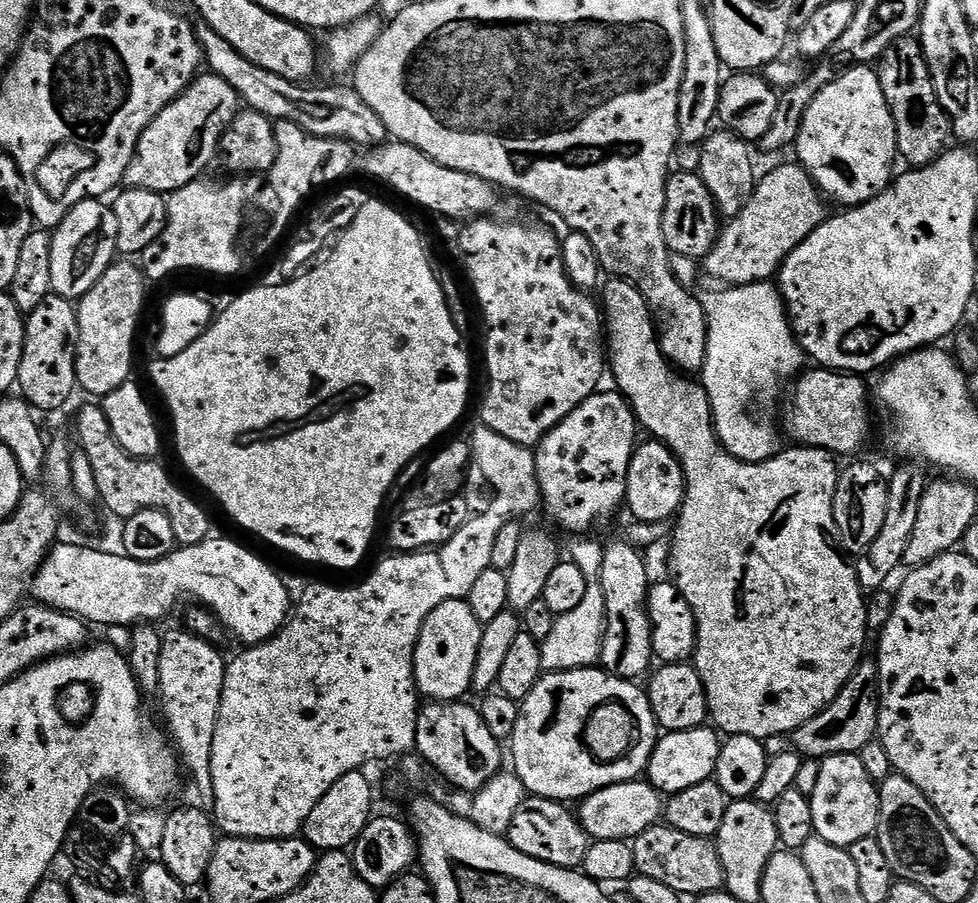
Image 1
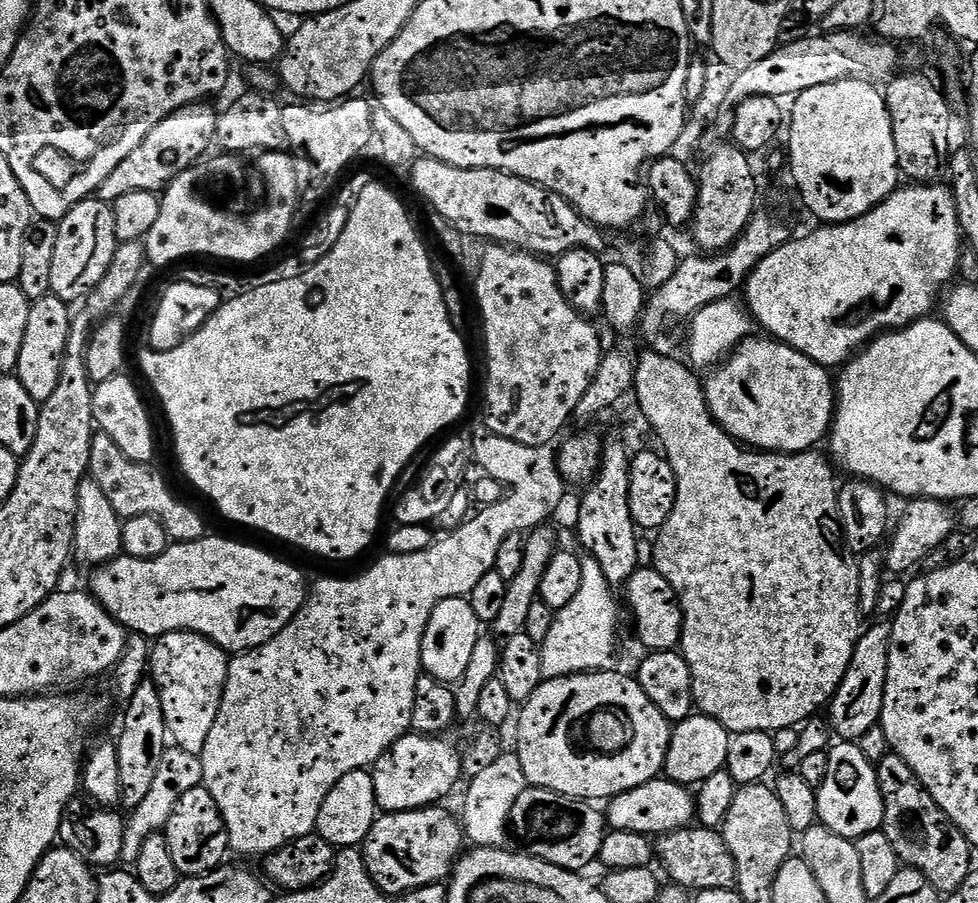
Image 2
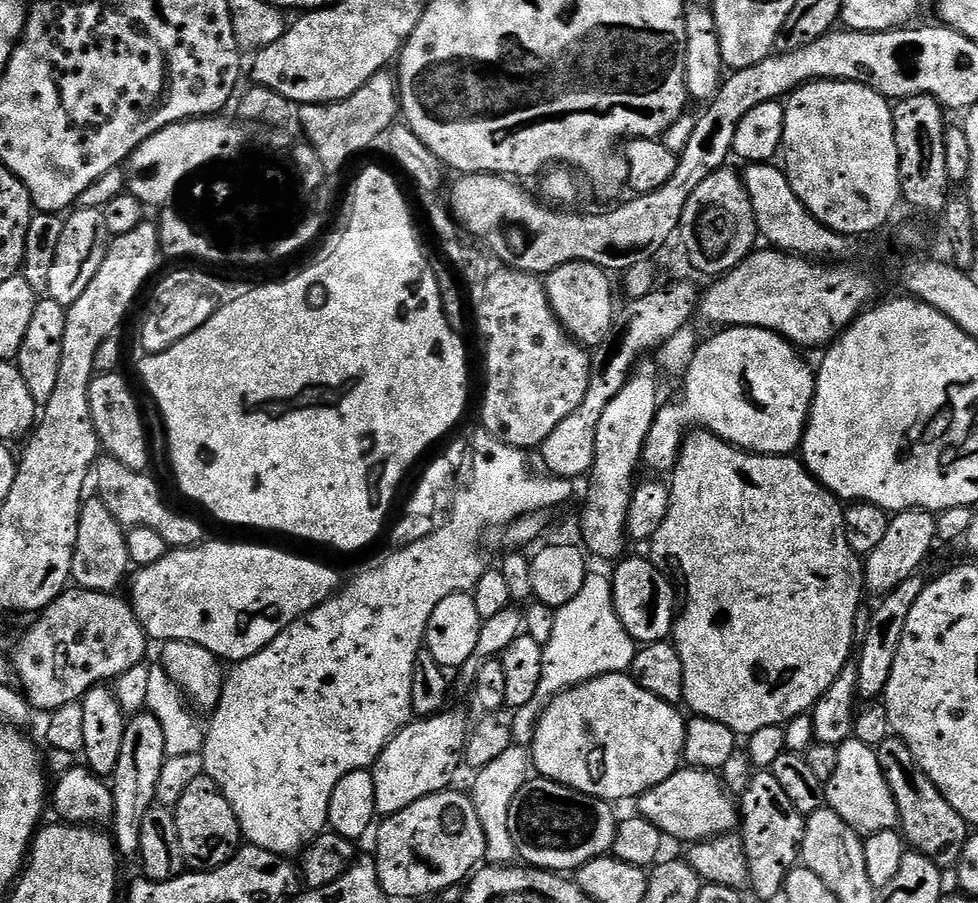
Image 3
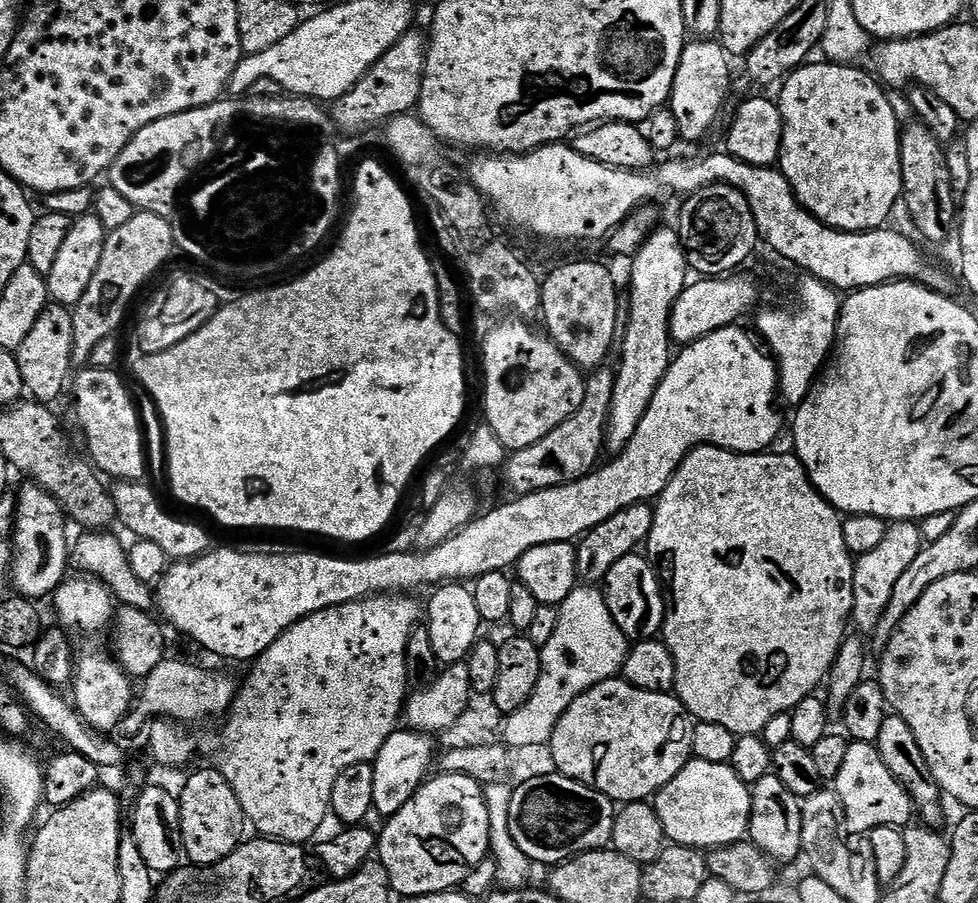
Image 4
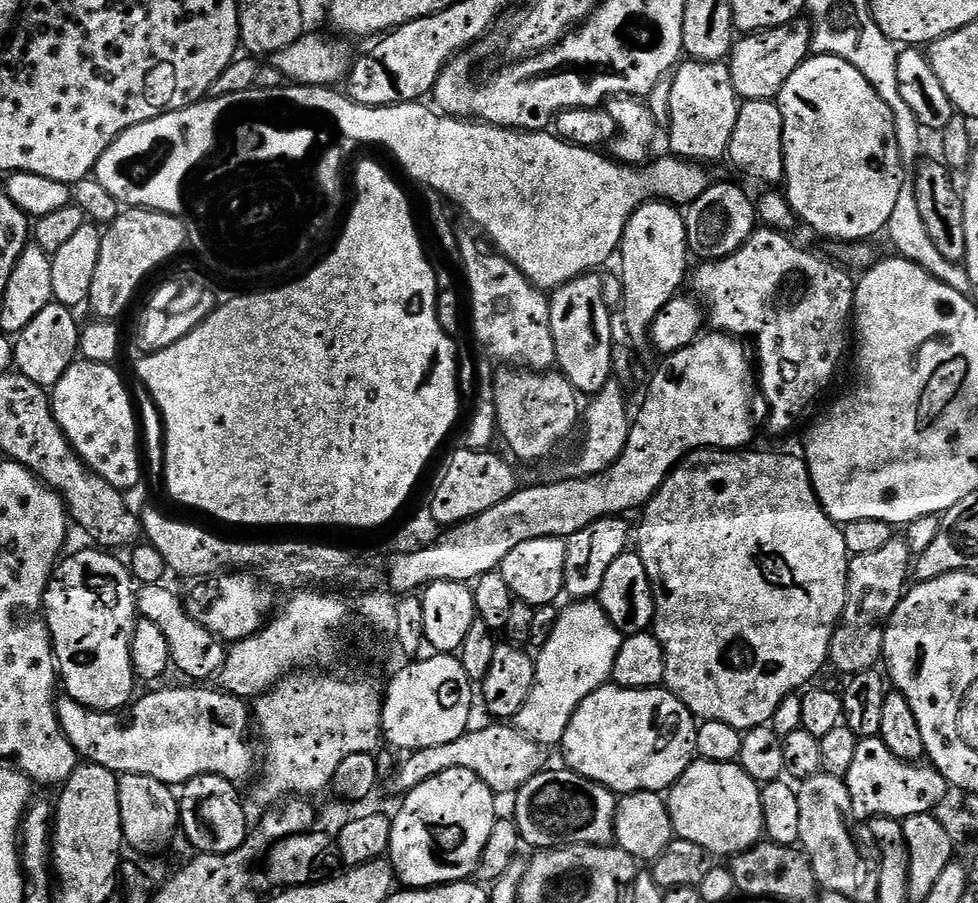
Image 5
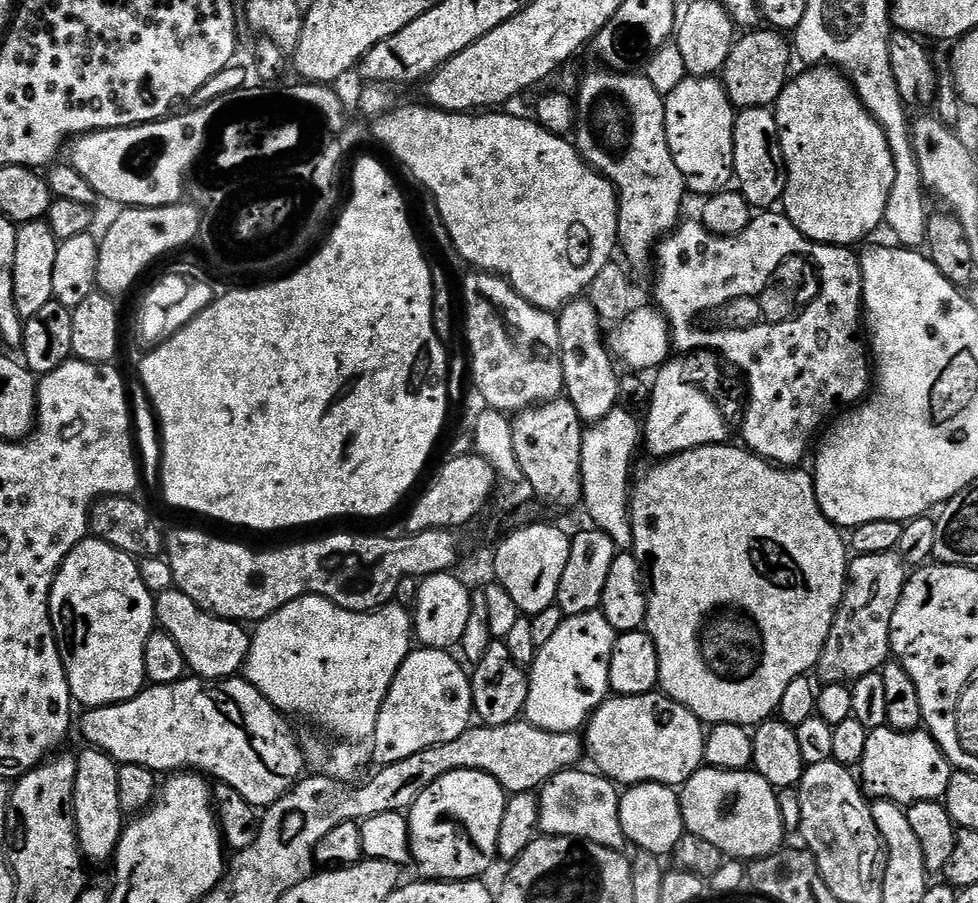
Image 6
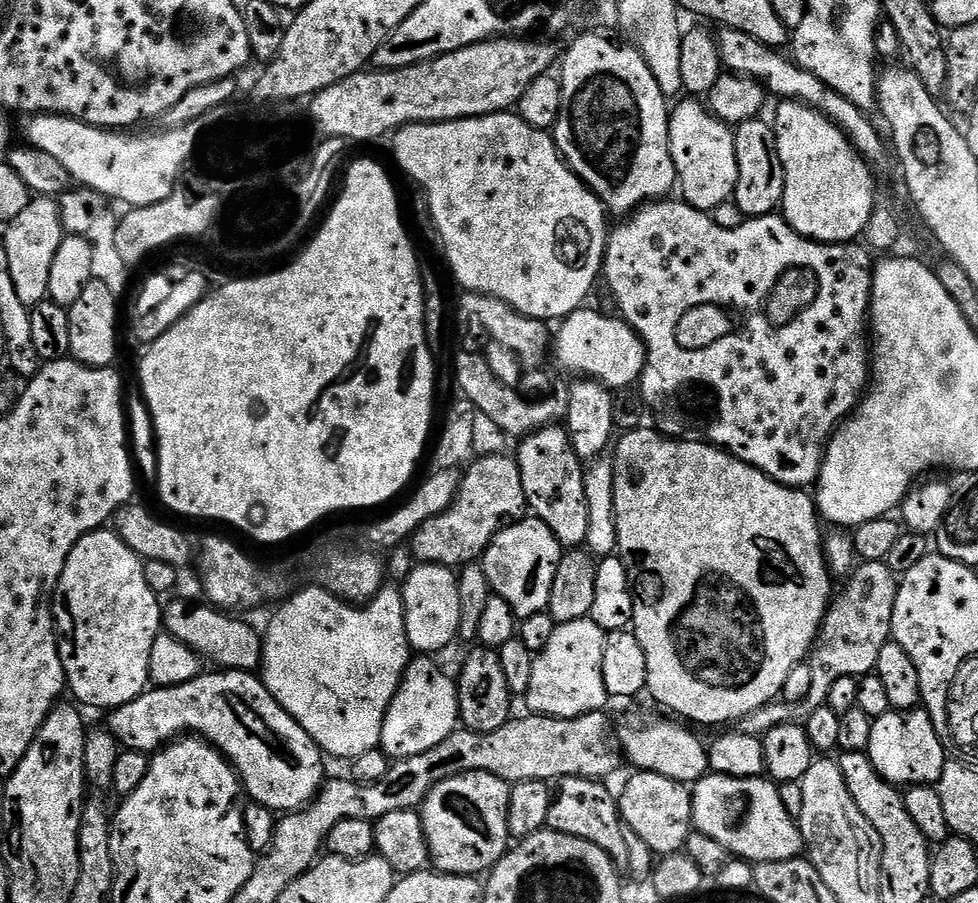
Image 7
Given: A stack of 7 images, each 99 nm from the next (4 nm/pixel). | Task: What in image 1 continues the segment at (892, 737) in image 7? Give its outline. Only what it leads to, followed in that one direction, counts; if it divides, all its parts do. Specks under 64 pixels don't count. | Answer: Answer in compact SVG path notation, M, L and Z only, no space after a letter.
M834 754L820 761L818 786L810 797L814 810L814 833L839 848L851 849L854 842L875 836L880 817L880 789L877 781L866 774L859 755Z

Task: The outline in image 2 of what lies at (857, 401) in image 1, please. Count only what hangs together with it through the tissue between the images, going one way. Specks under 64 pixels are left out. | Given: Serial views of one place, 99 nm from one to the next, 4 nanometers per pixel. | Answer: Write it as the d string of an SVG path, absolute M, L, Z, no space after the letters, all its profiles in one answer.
M749 338L740 341L740 347L715 369L716 372L704 384L704 396L712 417L724 427L733 440L752 450L791 454L811 452L816 444L825 443L832 431L832 418L836 415L836 386L834 376L818 362L806 358L788 344L781 344L775 338L756 340Z

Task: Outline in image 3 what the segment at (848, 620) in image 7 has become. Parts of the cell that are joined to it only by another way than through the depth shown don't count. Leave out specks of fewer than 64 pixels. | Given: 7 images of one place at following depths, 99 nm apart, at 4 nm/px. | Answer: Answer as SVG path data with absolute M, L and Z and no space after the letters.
M909 508L907 512L895 513L889 519L886 526L886 535L882 537L882 543L874 546L874 550L868 553L864 564L864 586L869 593L872 592L876 598L883 598L892 592L904 580L909 580L911 576L917 575L921 571L920 563L928 556L932 544L937 543L936 539L936 516L931 512L924 511L923 508Z

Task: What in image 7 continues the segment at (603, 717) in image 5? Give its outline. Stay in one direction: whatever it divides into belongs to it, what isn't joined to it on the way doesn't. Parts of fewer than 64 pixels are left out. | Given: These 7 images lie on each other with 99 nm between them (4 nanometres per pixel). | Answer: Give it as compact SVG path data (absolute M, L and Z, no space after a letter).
M652 716L649 720L632 720L621 728L619 725L619 751L627 763L629 760L633 764L633 769L662 774L668 778L674 778L680 784L691 786L710 772L705 741L700 741L691 732L693 729L685 726L679 719L664 716Z

